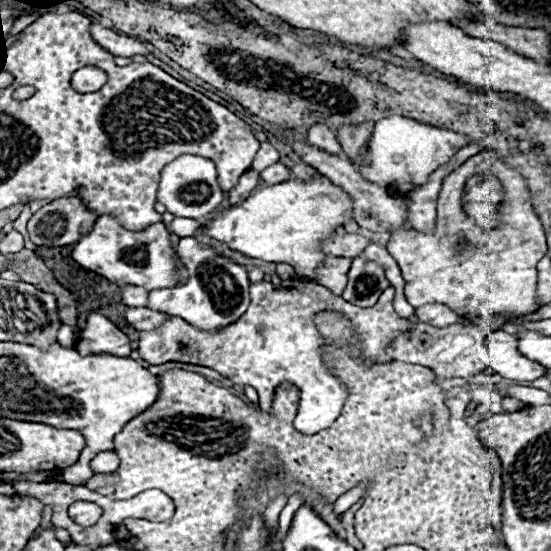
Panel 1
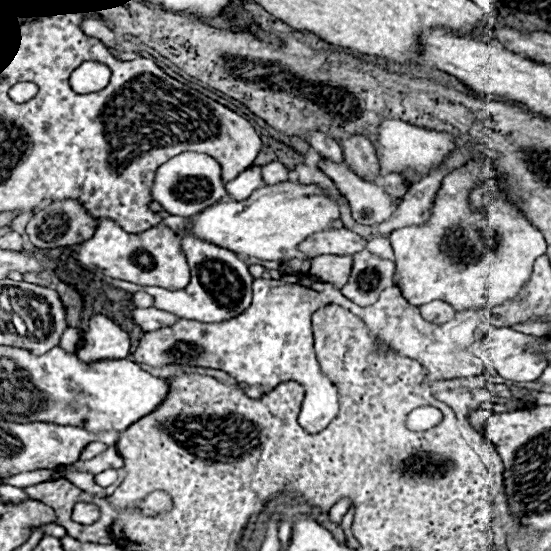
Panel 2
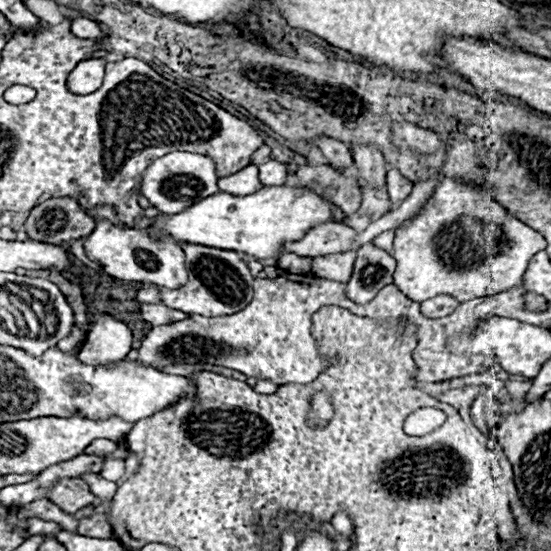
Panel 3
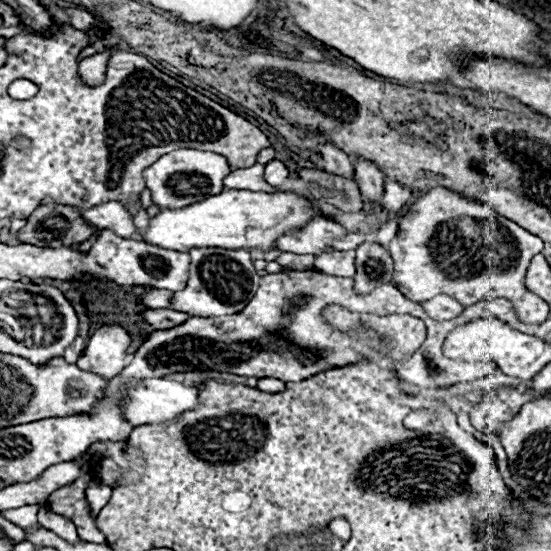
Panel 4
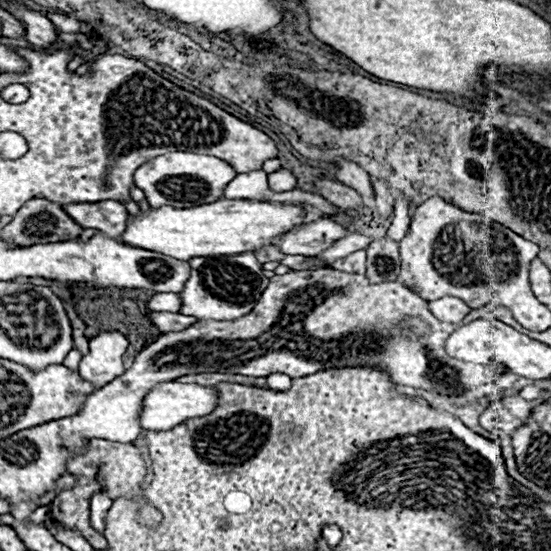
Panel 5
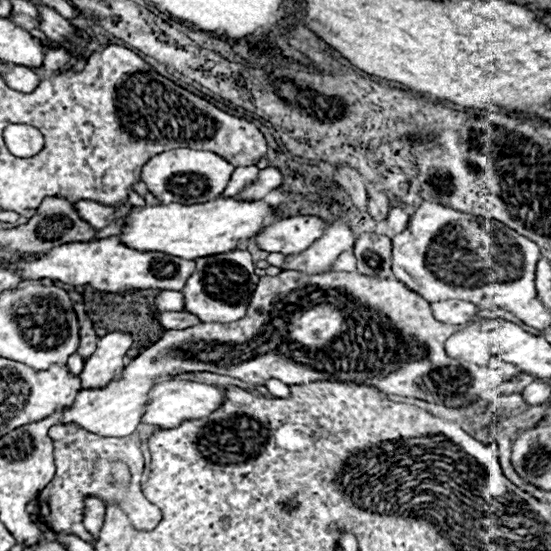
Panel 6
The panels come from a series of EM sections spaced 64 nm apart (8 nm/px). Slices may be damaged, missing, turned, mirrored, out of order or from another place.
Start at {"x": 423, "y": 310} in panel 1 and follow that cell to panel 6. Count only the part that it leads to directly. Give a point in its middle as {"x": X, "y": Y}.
{"x": 455, "y": 312}

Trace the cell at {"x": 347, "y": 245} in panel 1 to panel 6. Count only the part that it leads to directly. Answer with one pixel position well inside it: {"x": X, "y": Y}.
{"x": 292, "y": 235}

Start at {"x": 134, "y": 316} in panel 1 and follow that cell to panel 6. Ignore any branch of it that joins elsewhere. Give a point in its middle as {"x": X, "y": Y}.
{"x": 169, "y": 320}

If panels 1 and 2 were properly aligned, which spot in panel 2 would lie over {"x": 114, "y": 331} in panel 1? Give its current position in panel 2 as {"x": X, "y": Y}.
{"x": 114, "y": 331}

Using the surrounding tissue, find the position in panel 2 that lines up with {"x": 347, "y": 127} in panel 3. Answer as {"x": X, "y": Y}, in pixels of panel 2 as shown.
{"x": 342, "y": 128}

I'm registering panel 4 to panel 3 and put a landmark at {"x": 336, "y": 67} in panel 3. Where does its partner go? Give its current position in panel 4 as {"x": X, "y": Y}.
{"x": 331, "y": 67}

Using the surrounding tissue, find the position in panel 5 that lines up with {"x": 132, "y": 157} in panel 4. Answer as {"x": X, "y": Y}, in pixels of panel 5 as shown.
{"x": 125, "y": 160}

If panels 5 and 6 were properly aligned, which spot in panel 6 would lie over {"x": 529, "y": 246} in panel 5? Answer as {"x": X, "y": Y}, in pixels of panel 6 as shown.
{"x": 531, "y": 243}

